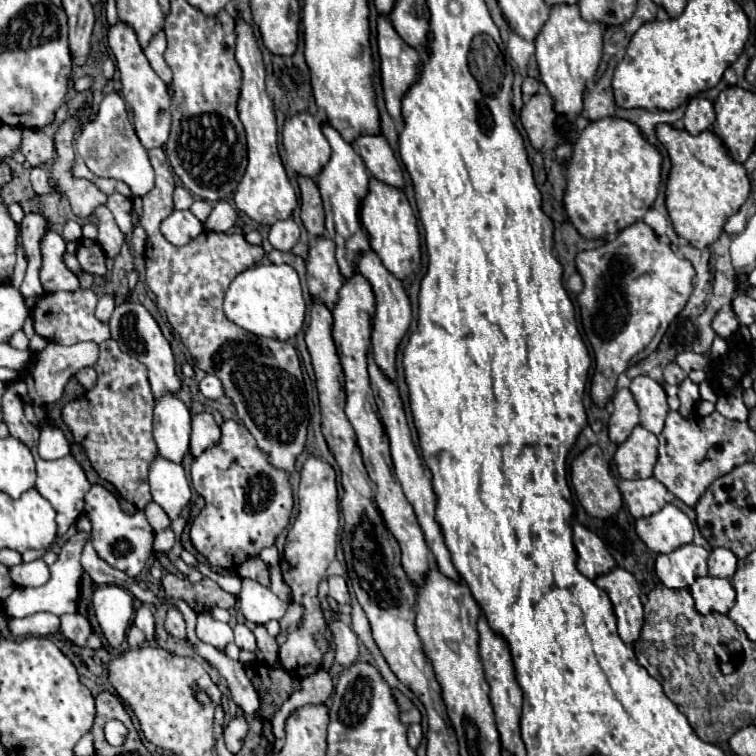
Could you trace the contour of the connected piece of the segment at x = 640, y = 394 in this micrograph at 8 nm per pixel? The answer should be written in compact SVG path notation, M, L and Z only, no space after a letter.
M638 375L630 383L630 391L640 407L640 425L658 435L664 429L668 413L668 401L662 385L648 375Z

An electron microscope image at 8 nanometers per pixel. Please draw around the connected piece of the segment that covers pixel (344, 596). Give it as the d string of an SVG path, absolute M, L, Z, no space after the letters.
M330 577L330 579L328 579L328 585L330 585L328 595L330 595L332 599L336 599L338 605L350 603L350 595L348 595L348 587L346 587L344 577Z

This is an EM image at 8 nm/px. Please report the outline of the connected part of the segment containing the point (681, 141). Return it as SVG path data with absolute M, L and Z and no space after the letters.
M658 125L656 137L666 147L672 161L666 183L666 209L672 225L678 237L684 237L696 249L704 249L718 241L726 219L746 203L750 195L750 179L744 165L730 159L720 137L712 131L690 135L672 125Z

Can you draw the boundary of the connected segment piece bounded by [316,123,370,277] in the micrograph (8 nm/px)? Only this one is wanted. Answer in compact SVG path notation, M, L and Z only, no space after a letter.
M322 123L322 133L332 147L330 161L322 167L322 171L316 177L316 183L324 201L324 211L326 211L326 235L336 243L336 261L340 265L342 275L350 277L356 269L358 255L370 247L368 237L360 225L360 203L368 193L370 177L360 155L352 149L348 141L342 139L342 135L330 123Z

